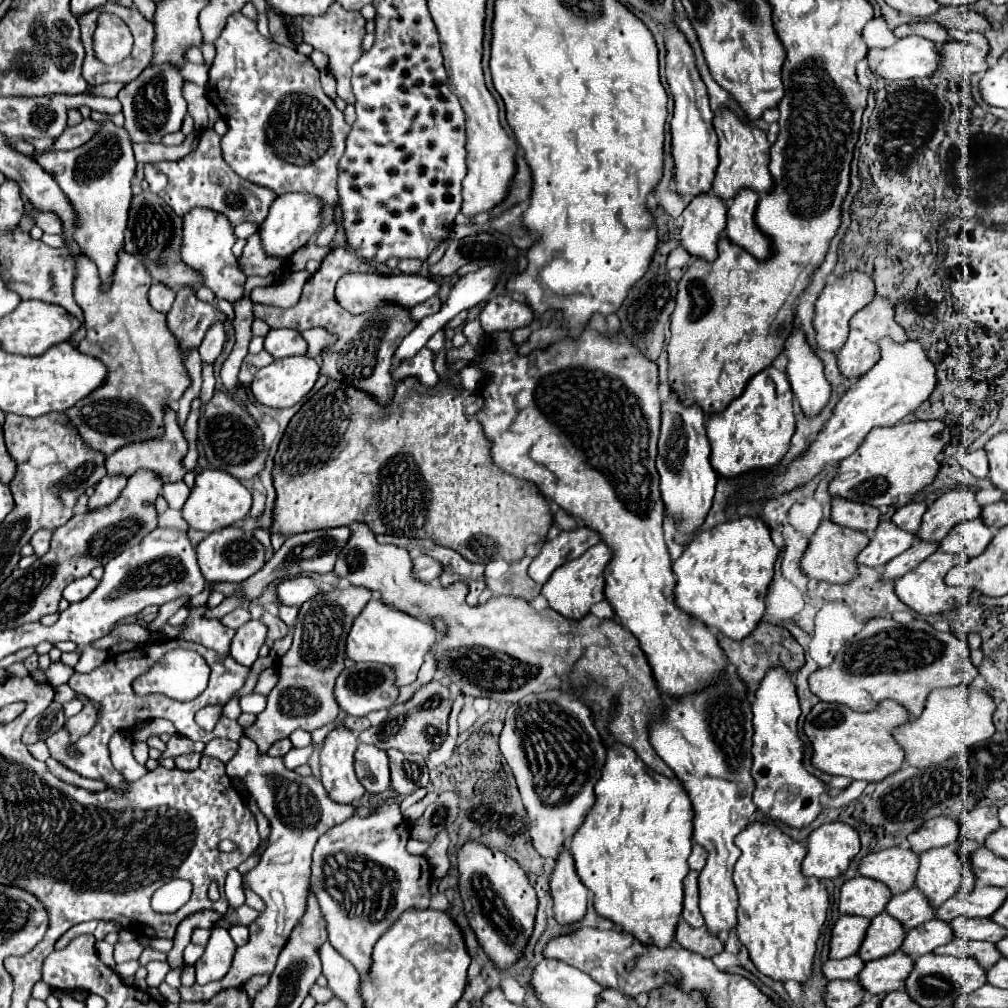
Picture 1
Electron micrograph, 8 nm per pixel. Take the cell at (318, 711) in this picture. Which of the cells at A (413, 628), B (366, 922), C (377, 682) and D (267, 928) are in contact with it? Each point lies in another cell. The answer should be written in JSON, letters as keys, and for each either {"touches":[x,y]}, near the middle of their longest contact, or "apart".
{"A":{"touches":[352,624]},"B":"apart","C":{"touches":[333,689]},"D":{"touches":[254,743]}}

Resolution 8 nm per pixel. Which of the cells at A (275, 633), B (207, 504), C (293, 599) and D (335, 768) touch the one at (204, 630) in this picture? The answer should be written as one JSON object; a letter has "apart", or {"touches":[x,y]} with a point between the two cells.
{"A":"apart","B":"apart","C":"apart","D":"apart"}

